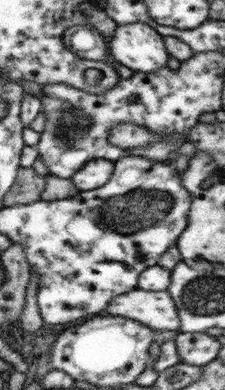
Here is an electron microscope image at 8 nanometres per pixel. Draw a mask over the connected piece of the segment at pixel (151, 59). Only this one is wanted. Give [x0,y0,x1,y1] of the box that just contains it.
[109,22,170,72]

